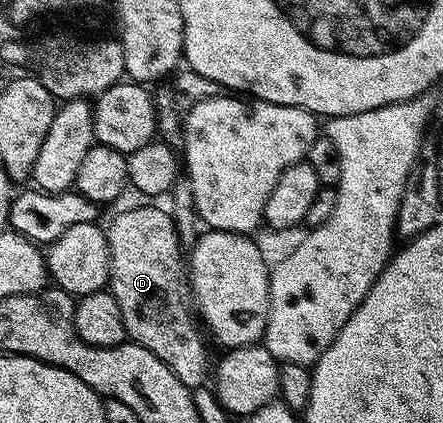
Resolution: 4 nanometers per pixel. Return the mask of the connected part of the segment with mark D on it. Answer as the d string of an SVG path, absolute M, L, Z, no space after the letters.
M129 208L107 224L107 235L107 288L115 302L119 302L119 310L123 310L128 339L151 350L151 354L155 354L155 358L159 358L159 362L163 362L163 366L183 382L183 386L191 390L206 387L211 376L211 360L209 364L209 352L201 337L202 329L195 316L193 321L181 293L183 247L170 213L165 208Z

